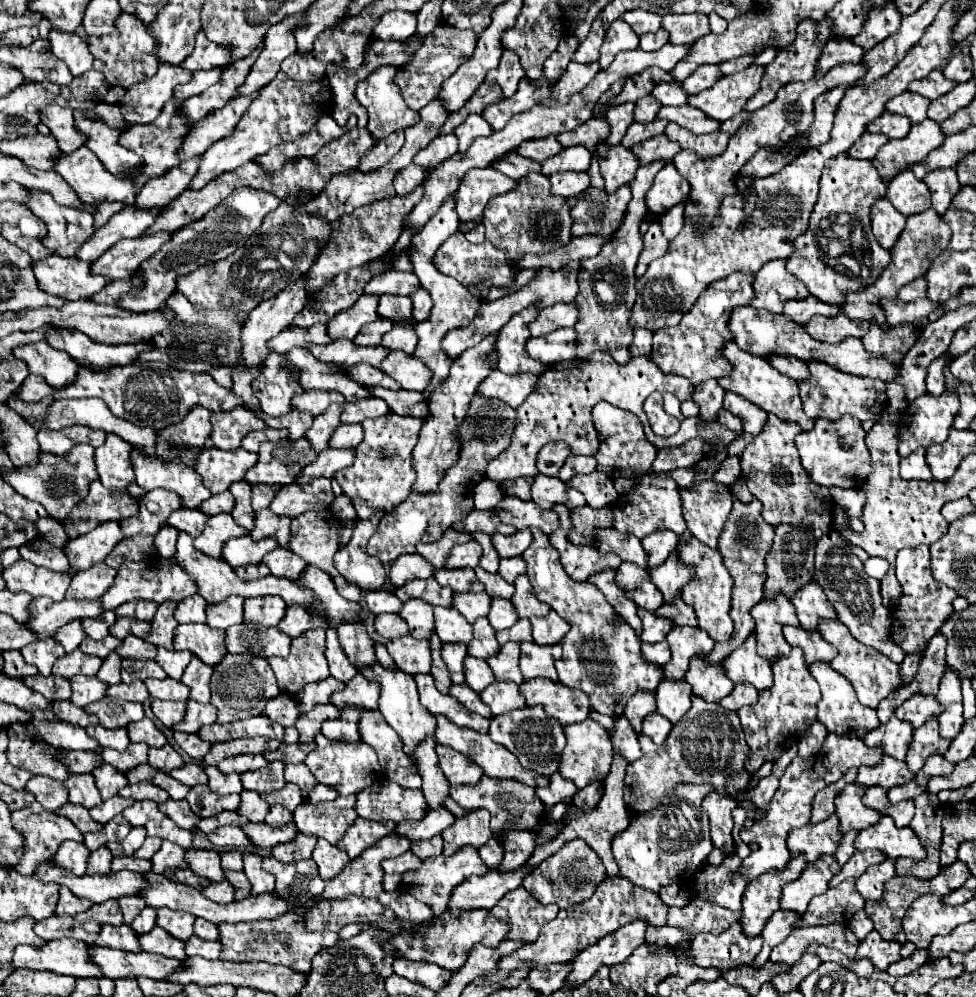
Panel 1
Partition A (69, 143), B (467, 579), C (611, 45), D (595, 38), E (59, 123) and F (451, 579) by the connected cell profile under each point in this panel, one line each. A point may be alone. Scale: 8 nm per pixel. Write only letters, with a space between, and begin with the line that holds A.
A E
B F
C
D

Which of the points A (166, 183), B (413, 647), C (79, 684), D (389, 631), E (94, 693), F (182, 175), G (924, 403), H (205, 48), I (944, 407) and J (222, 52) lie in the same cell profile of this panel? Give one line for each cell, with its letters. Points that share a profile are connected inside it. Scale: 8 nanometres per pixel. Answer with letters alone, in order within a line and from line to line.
A F
B
C E
D
G I
H J

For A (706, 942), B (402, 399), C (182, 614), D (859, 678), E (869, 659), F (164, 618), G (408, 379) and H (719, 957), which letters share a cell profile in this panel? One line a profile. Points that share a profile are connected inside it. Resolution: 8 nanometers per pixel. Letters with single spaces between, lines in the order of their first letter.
A H
B
C
D E
F
G

